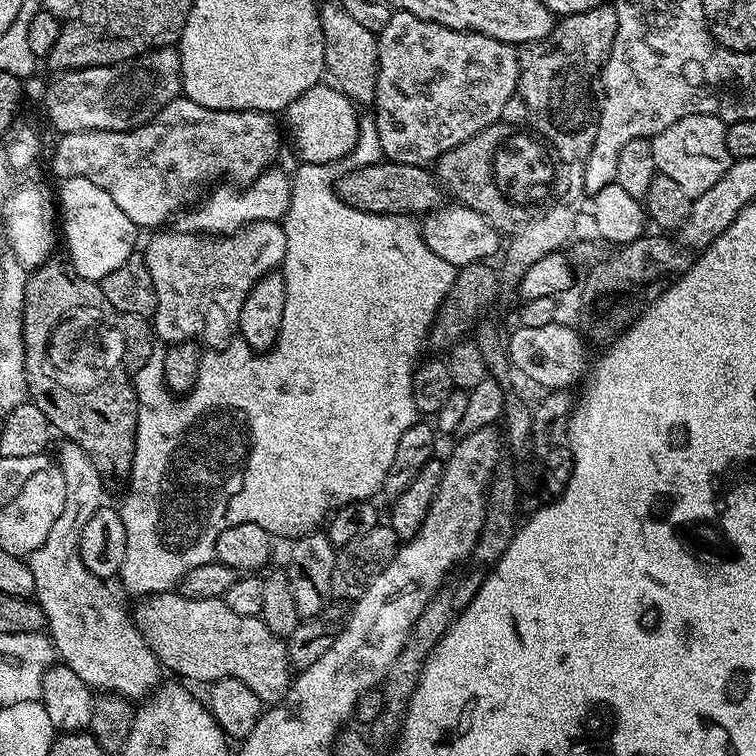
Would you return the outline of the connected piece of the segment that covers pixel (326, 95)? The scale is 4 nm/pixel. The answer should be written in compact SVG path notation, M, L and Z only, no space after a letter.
M321 82L290 102L290 106L282 113L282 124L286 129L287 139L289 136L293 146L300 151L299 159L303 163L336 164L343 156L344 159L351 157L360 129L360 116L357 105L339 88L331 83Z

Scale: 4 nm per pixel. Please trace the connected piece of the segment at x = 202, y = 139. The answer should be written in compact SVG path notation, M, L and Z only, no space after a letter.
M177 98L175 100L171 100L168 105L160 112L160 115L156 117L155 120L152 121L150 124L144 124L140 128L134 128L130 132L111 132L110 130L86 130L85 132L66 132L63 133L59 137L60 141L56 144L56 149L52 152L52 168L54 171L57 172L57 177L59 177L60 180L65 180L66 178L90 178L90 182L94 182L94 186L102 186L102 190L106 190L106 194L110 194L110 198L114 198L114 202L117 206L119 206L122 211L126 214L126 218L130 218L130 222L134 222L137 226L137 229L144 230L144 228L152 228L151 230L159 229L161 226L167 225L164 224L167 222L168 219L171 218L172 215L175 214L176 211L179 213L181 209L185 207L183 206L184 203L187 202L188 199L192 196L192 191L195 190L196 187L199 186L199 184L208 184L211 185L213 182L211 180L216 180L219 178L219 176L224 176L228 172L228 176L233 185L236 186L247 186L252 183L253 180L257 180L260 175L262 175L263 172L268 171L269 168L273 167L274 161L272 160L275 158L276 155L280 152L280 136L282 140L282 128L281 125L278 123L277 117L273 115L273 113L270 112L255 112L254 110L210 110L206 106L198 106L198 102L190 102L189 100L185 100L183 98Z

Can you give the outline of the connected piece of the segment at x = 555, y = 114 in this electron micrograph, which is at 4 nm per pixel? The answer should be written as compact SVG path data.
M601 2L598 6L594 6L590 10L585 12L576 12L572 16L565 16L557 19L553 23L550 34L546 38L536 40L532 44L525 44L519 49L518 55L520 57L520 87L518 93L525 99L526 106L528 107L528 114L530 117L531 127L542 130L555 140L557 148L560 148L560 152L563 152L565 160L580 160L580 157L587 157L590 154L590 150L594 146L596 141L596 135L598 134L598 122L600 121L600 102L601 97L598 93L602 88L602 77L604 75L604 67L606 62L610 58L610 50L614 46L614 34L618 34L618 14L615 7L611 3Z

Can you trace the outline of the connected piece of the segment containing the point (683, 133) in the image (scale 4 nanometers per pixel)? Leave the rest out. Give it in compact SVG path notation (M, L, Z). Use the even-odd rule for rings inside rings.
M690 114L686 118L678 118L674 126L666 126L662 134L651 137L657 173L670 178L687 196L695 198L706 194L706 190L726 174L734 159L726 146L727 133L724 121L717 116Z

